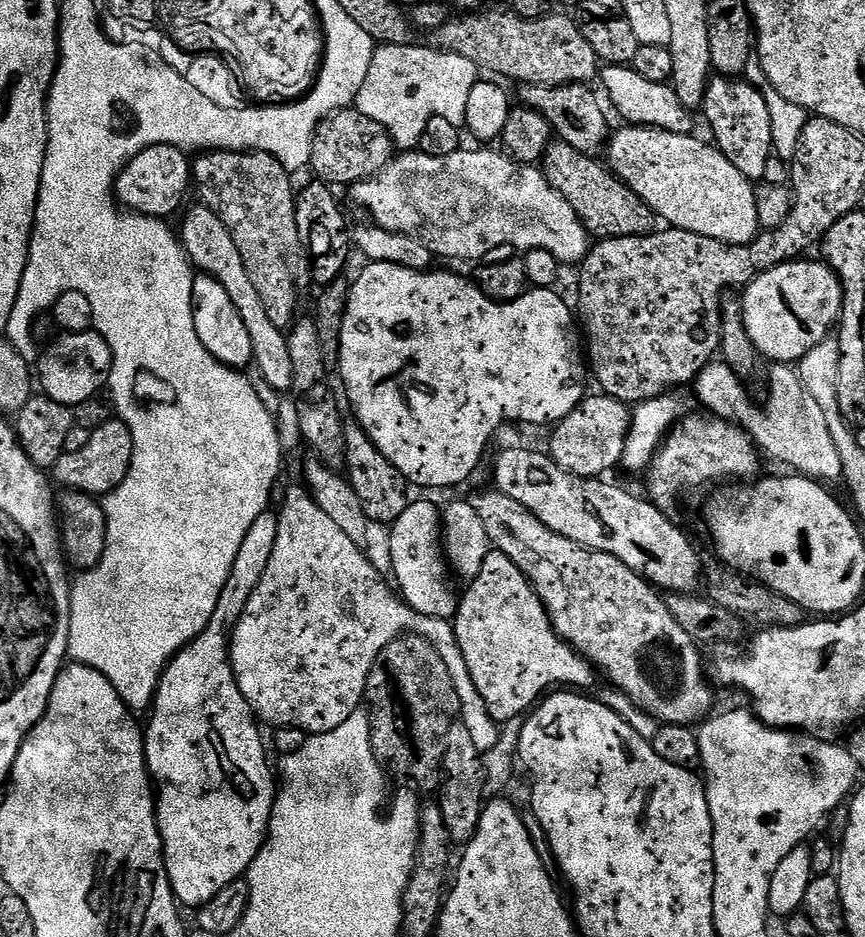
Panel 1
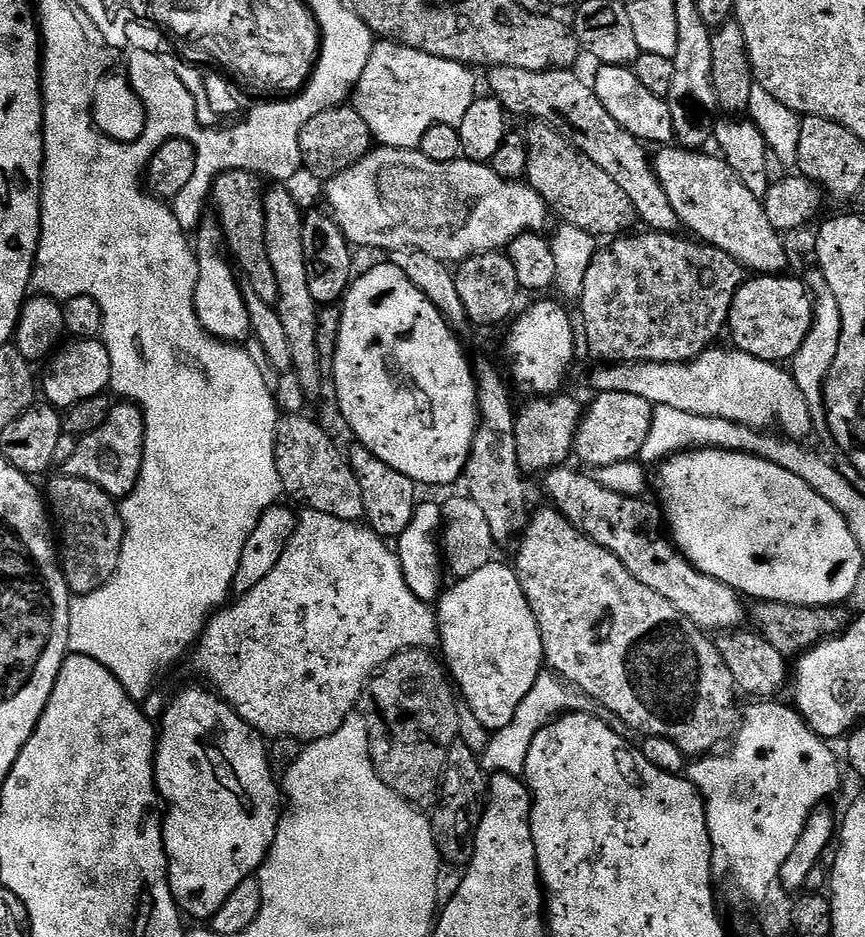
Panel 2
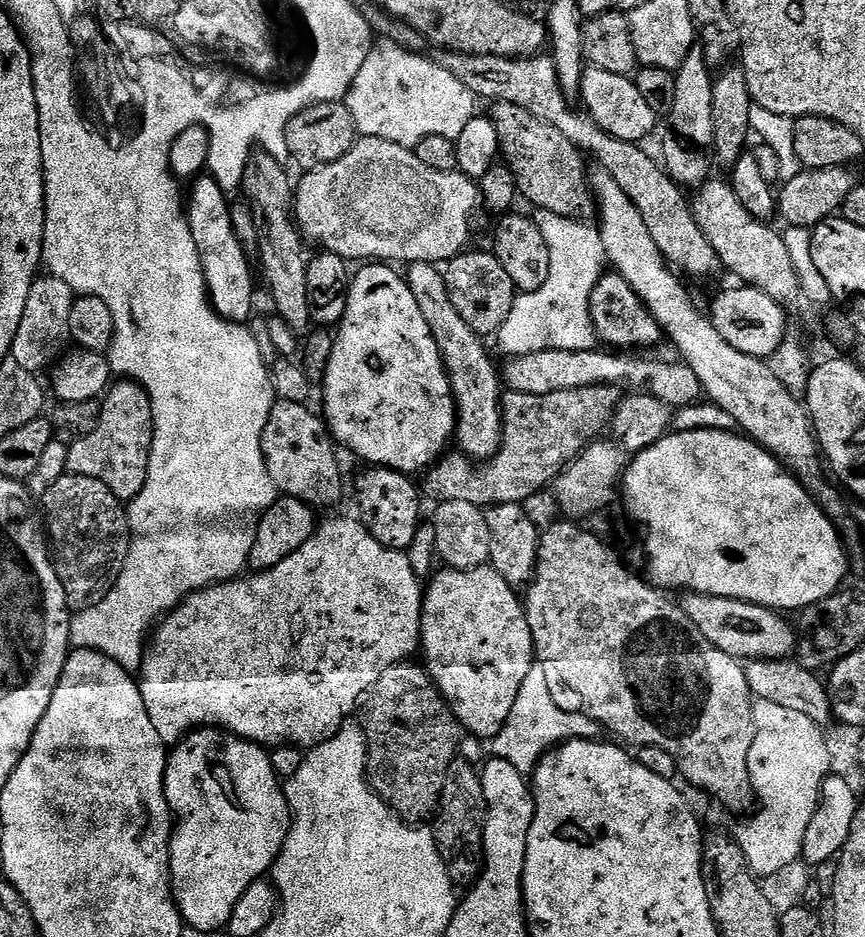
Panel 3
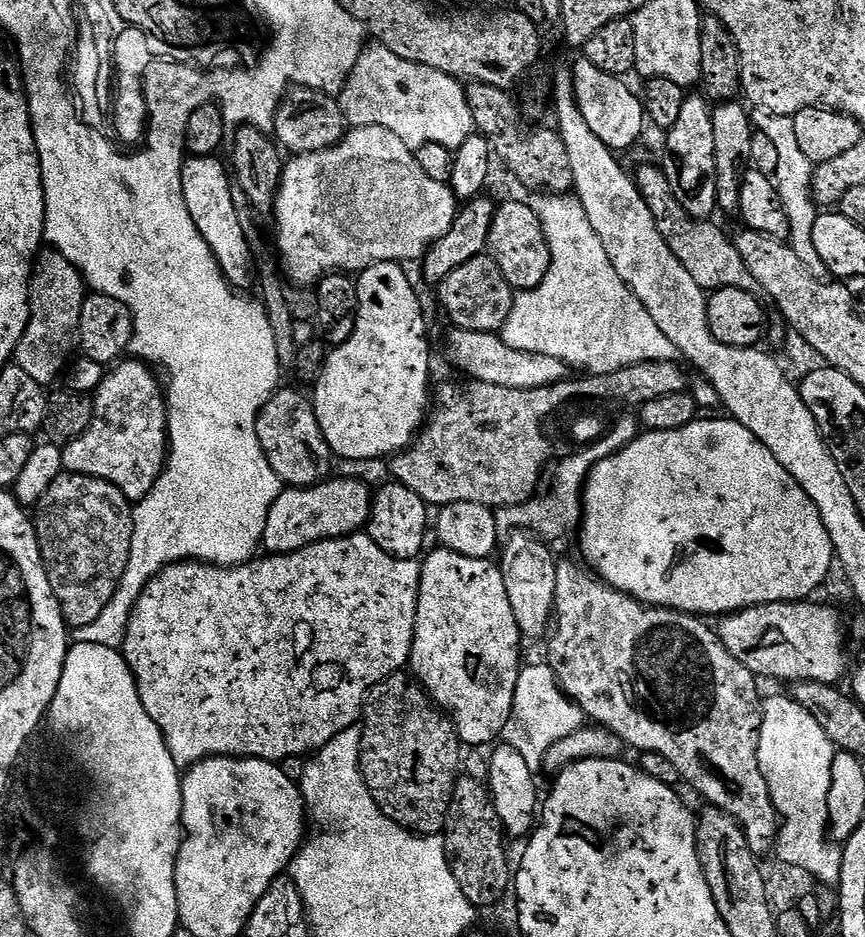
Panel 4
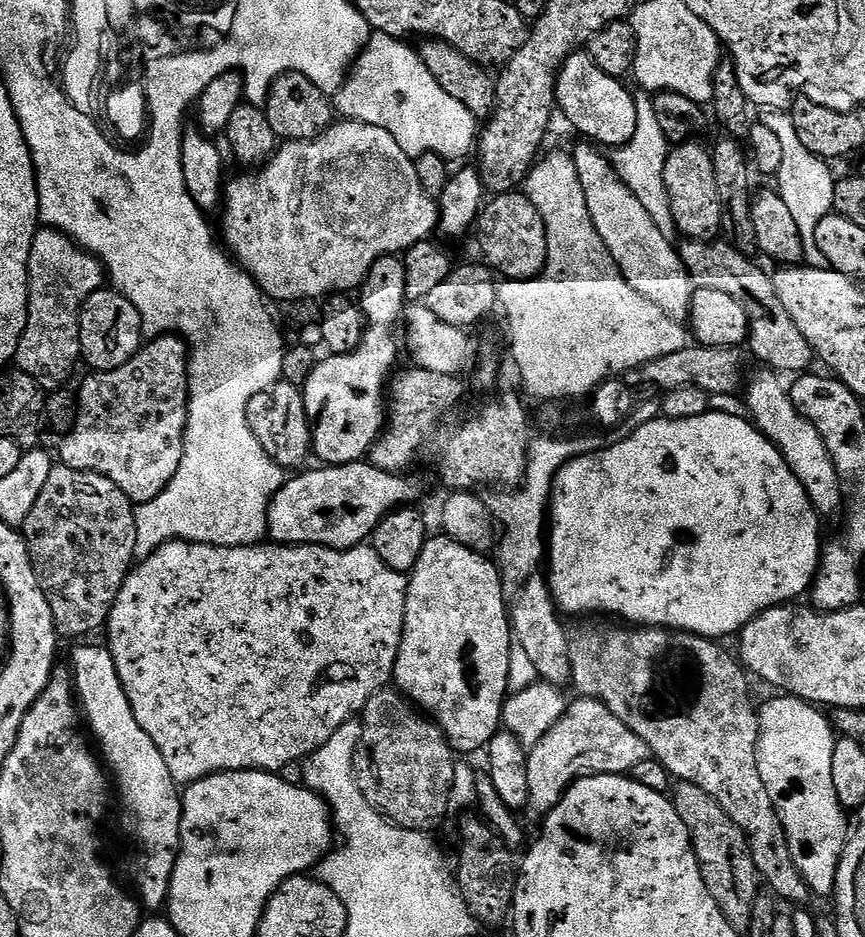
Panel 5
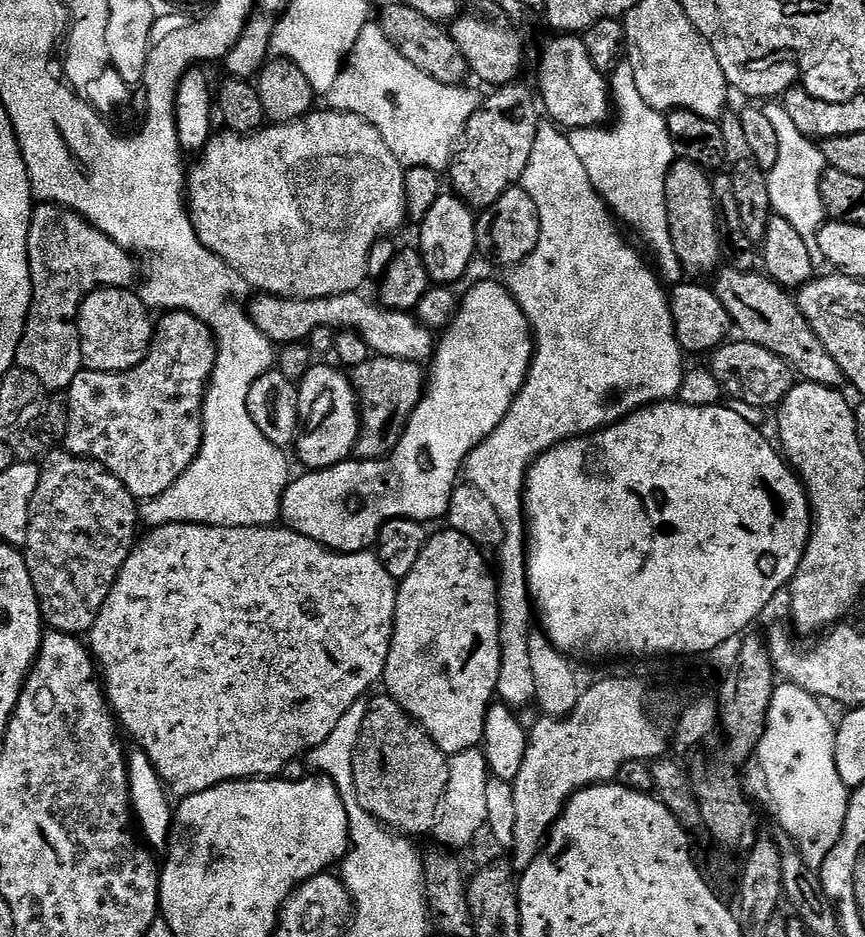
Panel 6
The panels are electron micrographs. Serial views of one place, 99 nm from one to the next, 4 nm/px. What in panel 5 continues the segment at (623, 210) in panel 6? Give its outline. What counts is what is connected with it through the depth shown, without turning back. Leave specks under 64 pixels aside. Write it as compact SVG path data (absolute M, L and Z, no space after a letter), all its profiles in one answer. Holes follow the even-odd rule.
M642 98L636 100L636 129L628 144L622 144L611 153L610 159L613 168L616 169L622 182L632 192L638 202L642 202L646 214L654 218L658 230L669 238L677 235L676 223L670 210L670 198L666 194L664 185L664 171L666 170L666 158L670 151L669 133L662 130L658 118L654 118L654 106L651 99Z

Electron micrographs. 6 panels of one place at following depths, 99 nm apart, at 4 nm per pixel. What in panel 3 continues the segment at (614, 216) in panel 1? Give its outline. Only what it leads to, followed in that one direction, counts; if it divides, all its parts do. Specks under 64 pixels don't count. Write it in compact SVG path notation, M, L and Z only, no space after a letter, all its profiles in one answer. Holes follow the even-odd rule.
M495 101L490 118L498 130L500 156L506 161L516 179L516 190L533 204L533 209L562 214L571 220L588 222L597 215L596 197L590 183L590 168L584 165L585 153L577 148L558 126L542 122L538 114L514 106L514 102Z

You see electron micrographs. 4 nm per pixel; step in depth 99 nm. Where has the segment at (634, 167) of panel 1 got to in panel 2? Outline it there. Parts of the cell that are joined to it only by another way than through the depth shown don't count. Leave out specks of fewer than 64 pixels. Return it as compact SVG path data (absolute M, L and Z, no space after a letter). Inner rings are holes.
M664 146L655 153L654 167L656 176L662 182L662 190L674 206L674 214L685 229L689 228L695 239L713 244L718 250L726 250L730 258L734 258L749 273L780 274L788 264L788 252L784 249L781 233L770 226L770 218L766 218L766 210L761 197L750 194L746 186L742 186L742 178L734 174L734 170L719 155L707 156L704 150L689 150L679 146Z

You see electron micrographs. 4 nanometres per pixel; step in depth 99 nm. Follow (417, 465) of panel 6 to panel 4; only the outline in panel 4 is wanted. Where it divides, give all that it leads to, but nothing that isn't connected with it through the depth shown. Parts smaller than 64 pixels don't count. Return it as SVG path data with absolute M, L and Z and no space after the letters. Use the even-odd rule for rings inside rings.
M325 478L308 488L289 487L281 491L266 518L262 545L265 553L297 552L307 544L317 544L319 540L350 536L367 525L368 516L372 513L373 489L368 489L360 480L332 479Z

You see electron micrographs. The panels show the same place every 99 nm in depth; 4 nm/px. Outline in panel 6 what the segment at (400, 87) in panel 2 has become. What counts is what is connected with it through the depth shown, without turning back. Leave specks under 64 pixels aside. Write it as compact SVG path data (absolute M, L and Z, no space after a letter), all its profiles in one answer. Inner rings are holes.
M376 22L365 25L326 100L337 112L349 112L370 122L408 168L447 169L469 118L478 111L478 99L468 86L443 84L418 70L418 66L410 66Z

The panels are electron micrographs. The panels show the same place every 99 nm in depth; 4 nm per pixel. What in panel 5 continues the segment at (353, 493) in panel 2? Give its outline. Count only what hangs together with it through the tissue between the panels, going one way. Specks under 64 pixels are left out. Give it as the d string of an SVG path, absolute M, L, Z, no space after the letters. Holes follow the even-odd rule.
M281 382L270 386L266 390L254 394L254 398L250 398L250 402L248 403L248 425L254 434L254 438L258 438L258 442L266 450L266 454L270 454L270 458L275 460L285 470L291 470L295 464L302 463L312 452L312 424L310 423L310 413L304 404L303 391L297 385L295 388L292 384L295 383Z

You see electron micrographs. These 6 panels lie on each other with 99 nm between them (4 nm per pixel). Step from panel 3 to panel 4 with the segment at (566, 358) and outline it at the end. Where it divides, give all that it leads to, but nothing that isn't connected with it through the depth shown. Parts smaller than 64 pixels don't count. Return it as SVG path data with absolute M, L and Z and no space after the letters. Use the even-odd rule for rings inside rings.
M453 331L448 340L448 356L456 368L461 368L472 380L481 380L494 386L510 386L514 390L534 390L542 386L554 386L569 379L567 364L558 358L546 358L544 354L530 354L506 346L503 335L494 332Z

